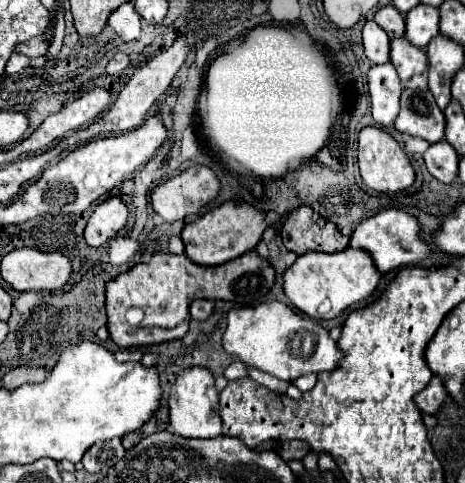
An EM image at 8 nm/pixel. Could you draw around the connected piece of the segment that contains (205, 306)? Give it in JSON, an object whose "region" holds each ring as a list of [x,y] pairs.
{"region":[[[197,299],[191,303],[191,315],[193,319],[199,319],[199,321],[205,321],[211,317],[215,309],[215,301],[207,301],[207,299]]]}

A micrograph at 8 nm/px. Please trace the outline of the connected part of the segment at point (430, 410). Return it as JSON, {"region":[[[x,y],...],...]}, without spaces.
{"region":[[[433,377],[431,383],[415,397],[415,403],[419,405],[419,409],[421,409],[423,413],[435,415],[435,413],[439,411],[441,403],[445,401],[445,397],[447,397],[447,391],[445,391],[441,379],[439,379],[439,377]]]}

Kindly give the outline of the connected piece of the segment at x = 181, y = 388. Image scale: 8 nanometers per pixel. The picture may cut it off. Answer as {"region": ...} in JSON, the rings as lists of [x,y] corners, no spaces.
{"region":[[[195,367],[177,377],[177,383],[171,387],[169,395],[169,417],[171,417],[171,431],[181,437],[209,439],[221,435],[219,391],[215,389],[213,375],[207,369]]]}

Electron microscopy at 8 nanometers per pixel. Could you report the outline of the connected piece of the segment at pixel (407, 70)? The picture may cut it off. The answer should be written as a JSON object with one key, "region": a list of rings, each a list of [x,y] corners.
{"region":[[[391,39],[391,65],[397,69],[401,81],[409,81],[417,73],[427,71],[427,55],[423,49],[407,43],[407,39]]]}

